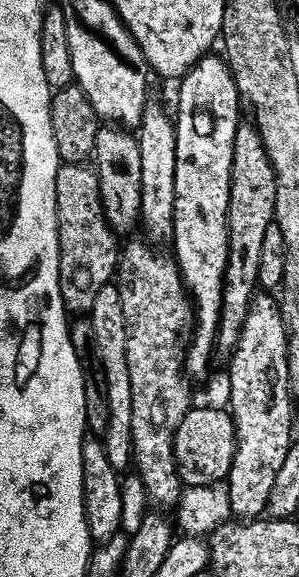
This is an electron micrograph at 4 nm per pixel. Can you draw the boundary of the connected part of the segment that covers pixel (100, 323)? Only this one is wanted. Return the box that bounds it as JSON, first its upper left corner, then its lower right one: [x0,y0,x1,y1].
[90,284,132,472]

